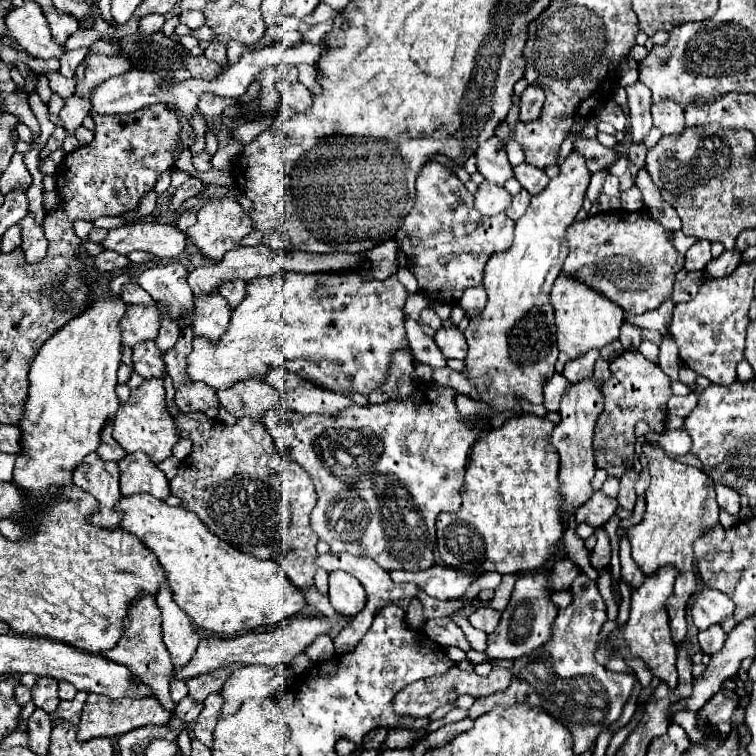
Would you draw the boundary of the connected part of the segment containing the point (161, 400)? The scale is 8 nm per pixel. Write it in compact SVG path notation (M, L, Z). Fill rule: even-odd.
M163 379L143 381L135 391L131 391L129 401L119 407L117 417L113 419L113 437L127 453L141 451L153 463L161 463L173 455L173 447L181 439L181 433L177 433L175 417L167 411Z

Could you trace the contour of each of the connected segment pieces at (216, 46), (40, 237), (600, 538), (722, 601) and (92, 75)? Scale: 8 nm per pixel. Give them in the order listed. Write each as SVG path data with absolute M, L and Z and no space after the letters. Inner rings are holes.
M211 41L209 47L205 49L205 57L209 61L215 61L219 65L227 65L227 55L225 55L225 45L219 41Z
M25 215L21 221L21 237L23 237L23 243L21 243L21 249L25 253L25 259L27 261L41 261L41 257L47 255L47 241L45 241L45 235L43 235L43 227L35 223L33 215Z
M604 527L597 528L594 534L597 541L590 552L590 563L596 570L601 570L609 565L611 559L610 538Z
M703 589L693 605L693 623L699 631L709 629L709 625L721 623L725 617L731 617L735 611L735 605L729 597L725 597L721 591L715 589Z
M93 55L93 57L87 59L85 79L81 83L77 83L75 95L89 97L101 81L107 81L111 75L119 75L119 73L125 73L129 69L131 69L131 65L129 65L127 59L107 57L107 55Z

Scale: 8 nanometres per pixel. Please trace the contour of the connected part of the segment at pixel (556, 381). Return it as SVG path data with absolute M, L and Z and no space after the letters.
M555 373L547 381L547 385L545 385L545 403L543 403L547 407L547 411L557 411L559 409L559 403L563 399L565 391L569 389L569 385L571 383L563 375L559 375L559 373Z

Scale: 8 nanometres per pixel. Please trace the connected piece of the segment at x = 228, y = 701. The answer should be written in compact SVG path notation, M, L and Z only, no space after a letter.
M245 665L237 669L223 685L221 695L225 699L221 715L233 715L245 699L275 697L287 679L287 665L277 665L277 671L261 665Z

